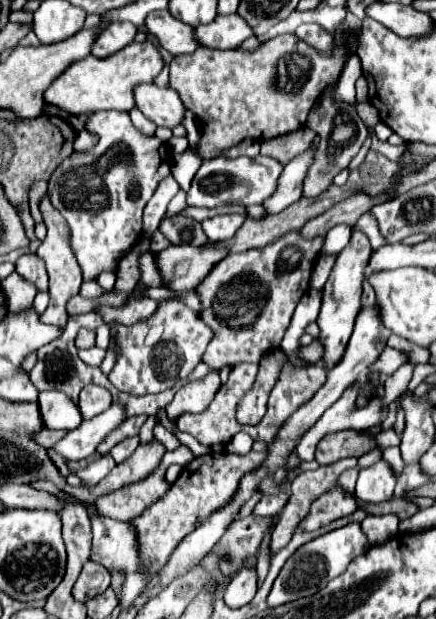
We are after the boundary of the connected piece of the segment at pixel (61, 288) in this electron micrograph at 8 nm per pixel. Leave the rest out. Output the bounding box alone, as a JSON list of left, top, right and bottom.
[37,195,83,327]

